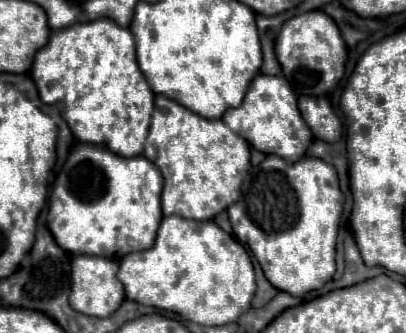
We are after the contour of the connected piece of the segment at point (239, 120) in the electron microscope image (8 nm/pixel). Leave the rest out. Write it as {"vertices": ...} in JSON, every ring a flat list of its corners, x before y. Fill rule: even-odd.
{"vertices":[[256,75,242,105,236,109,228,109,222,121,240,137,244,137,254,149,266,155,280,155,282,159,288,159,288,163,302,159,312,141,312,131,308,131,308,125,300,117,296,95,282,75]]}

